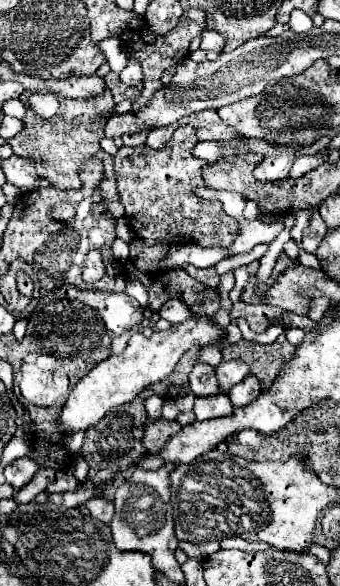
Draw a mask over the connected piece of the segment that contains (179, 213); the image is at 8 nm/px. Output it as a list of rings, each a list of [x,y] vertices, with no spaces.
[[[186,123],[173,130],[168,145],[160,151],[140,145],[140,147],[120,147],[118,153],[114,155],[114,175],[118,183],[120,203],[124,205],[126,219],[132,221],[136,235],[146,243],[186,243],[188,241],[188,243],[198,243],[200,247],[230,247],[232,241],[236,239],[238,223],[222,211],[222,205],[202,201],[192,193],[194,187],[204,187],[202,167],[206,165],[206,161],[192,157],[192,149],[196,143],[198,139],[195,130]]]

